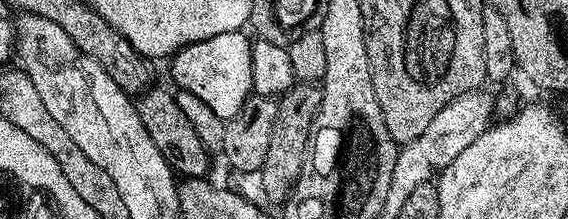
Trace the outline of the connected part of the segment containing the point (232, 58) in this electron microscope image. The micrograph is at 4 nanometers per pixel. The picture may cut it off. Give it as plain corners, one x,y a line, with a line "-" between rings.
244,32
215,35
206,41
178,49
171,58
173,81
178,90
194,93
224,122
230,121
253,93
251,83
251,41

